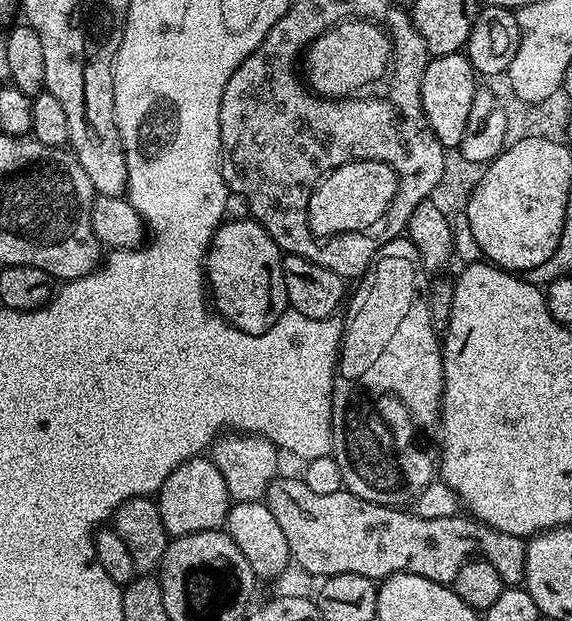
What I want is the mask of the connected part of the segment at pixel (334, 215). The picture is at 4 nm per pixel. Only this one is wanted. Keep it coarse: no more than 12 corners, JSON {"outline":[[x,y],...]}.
{"outline":[[352,160],[308,202],[320,239],[367,232],[397,193],[386,162]]}

